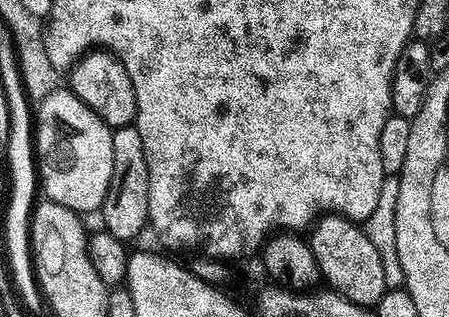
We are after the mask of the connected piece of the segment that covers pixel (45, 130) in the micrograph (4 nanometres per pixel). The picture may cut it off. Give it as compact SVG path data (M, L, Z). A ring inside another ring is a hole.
M35 125L35 166L39 176L39 187L44 198L55 201L67 209L78 213L85 211L100 212L103 201L107 197L107 185L111 185L111 151L97 151L97 153L83 153L75 151L75 145L65 141L67 131L59 125Z

